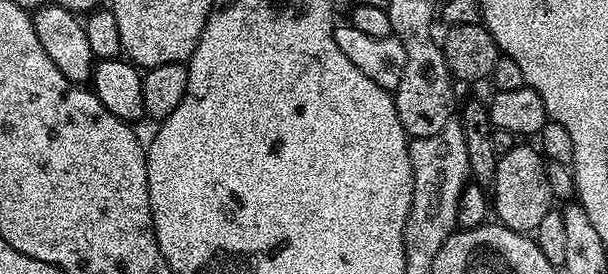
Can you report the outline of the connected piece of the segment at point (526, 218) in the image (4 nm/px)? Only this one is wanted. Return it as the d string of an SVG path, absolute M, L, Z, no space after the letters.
M516 143L509 151L499 154L499 162L489 186L489 200L498 224L518 233L534 234L537 223L552 212L553 198L547 182L547 161L534 144Z

